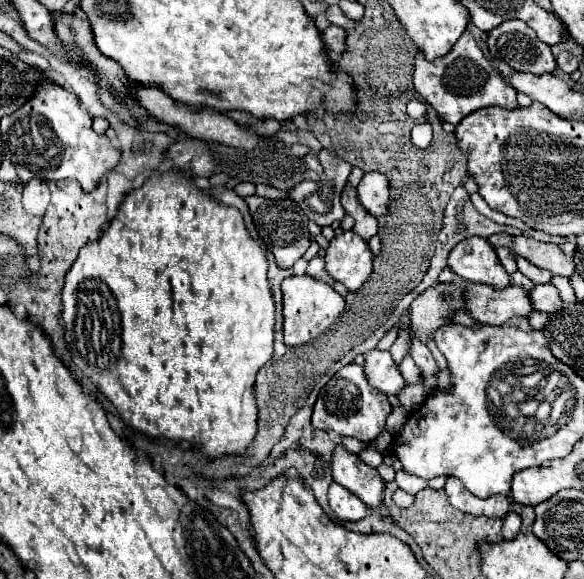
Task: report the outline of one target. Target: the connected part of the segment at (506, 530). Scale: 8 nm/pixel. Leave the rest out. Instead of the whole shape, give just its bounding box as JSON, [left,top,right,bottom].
[503,512,521,540]

